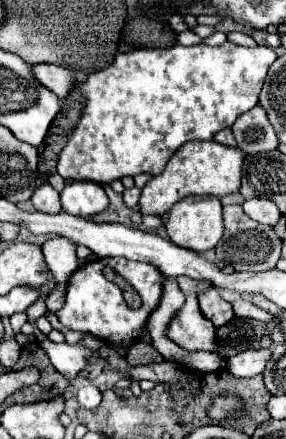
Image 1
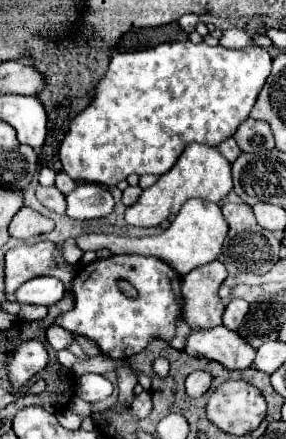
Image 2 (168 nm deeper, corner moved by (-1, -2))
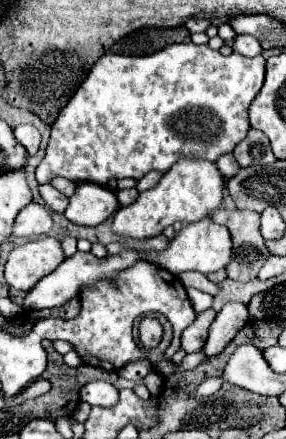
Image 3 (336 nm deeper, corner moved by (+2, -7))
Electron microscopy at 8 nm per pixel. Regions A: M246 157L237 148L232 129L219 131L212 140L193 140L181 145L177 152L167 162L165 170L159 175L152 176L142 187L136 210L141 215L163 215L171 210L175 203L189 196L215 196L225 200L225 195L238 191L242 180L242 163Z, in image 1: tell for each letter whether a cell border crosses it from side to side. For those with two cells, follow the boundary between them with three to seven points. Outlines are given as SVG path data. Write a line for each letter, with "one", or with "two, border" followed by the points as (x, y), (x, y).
A: two, border (212, 140), (214, 139), (226, 146), (236, 147)

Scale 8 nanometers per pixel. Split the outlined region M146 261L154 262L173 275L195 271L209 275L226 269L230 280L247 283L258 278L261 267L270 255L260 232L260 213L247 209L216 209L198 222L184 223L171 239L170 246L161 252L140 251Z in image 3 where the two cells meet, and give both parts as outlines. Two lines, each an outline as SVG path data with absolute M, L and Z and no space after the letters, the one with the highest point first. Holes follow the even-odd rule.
M216 209L209 217L215 224L226 226L232 239L233 257L226 267L226 277L241 283L258 278L270 255L260 232L260 213L247 209Z
M206 216L198 222L184 223L180 232L177 232L175 238L171 239L167 249L161 252L140 251L139 253L146 261L154 262L173 275L191 270L209 275L218 272L218 270L226 269L227 265L232 262L233 243L227 227L215 224L209 216Z

